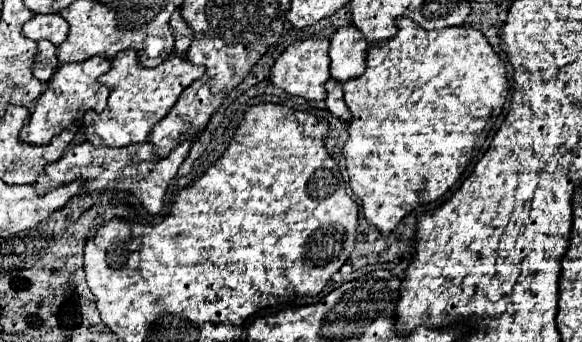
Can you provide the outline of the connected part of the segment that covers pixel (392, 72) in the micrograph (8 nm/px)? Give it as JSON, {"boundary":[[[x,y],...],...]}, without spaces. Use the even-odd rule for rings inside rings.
{"boundary":[[[399,18],[399,32],[385,46],[369,48],[369,52],[367,52],[367,68],[365,68],[363,76],[359,76],[359,78],[349,80],[347,84],[343,84],[345,86],[345,102],[347,102],[347,106],[351,110],[351,116],[353,116],[353,120],[349,124],[349,130],[347,130],[349,138],[345,142],[345,146],[343,146],[345,162],[347,162],[347,172],[351,176],[349,184],[351,184],[353,194],[359,196],[361,202],[363,202],[365,220],[371,226],[375,226],[379,232],[383,232],[383,234],[393,232],[395,226],[409,212],[413,212],[421,204],[429,204],[429,202],[441,198],[461,178],[462,172],[472,158],[474,142],[479,132],[487,126],[489,116],[493,116],[497,112],[497,108],[501,110],[510,96],[511,86],[507,79],[507,72],[505,72],[505,64],[503,64],[503,60],[499,64],[493,62],[493,60],[501,60],[501,58],[499,58],[499,54],[493,50],[493,46],[487,42],[487,38],[477,28],[471,28],[471,26],[453,26],[453,28],[441,30],[441,32],[439,30],[423,30],[413,20]]]}

